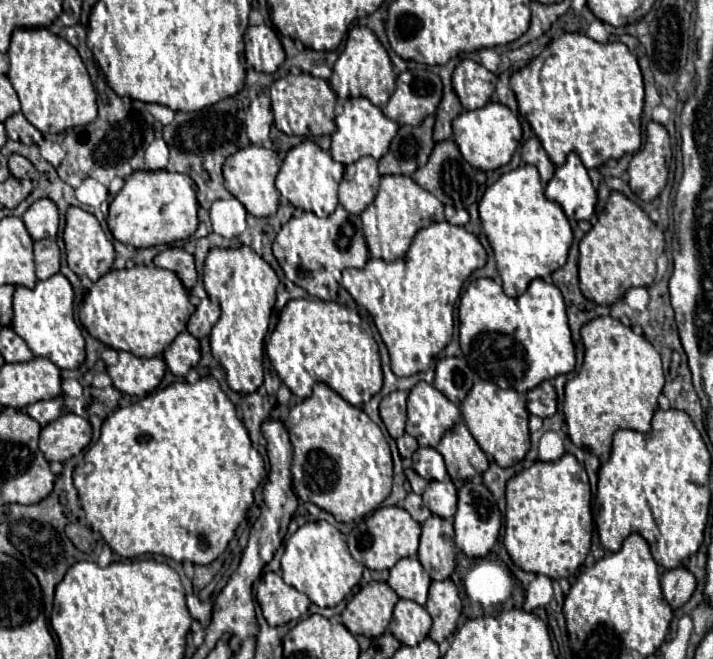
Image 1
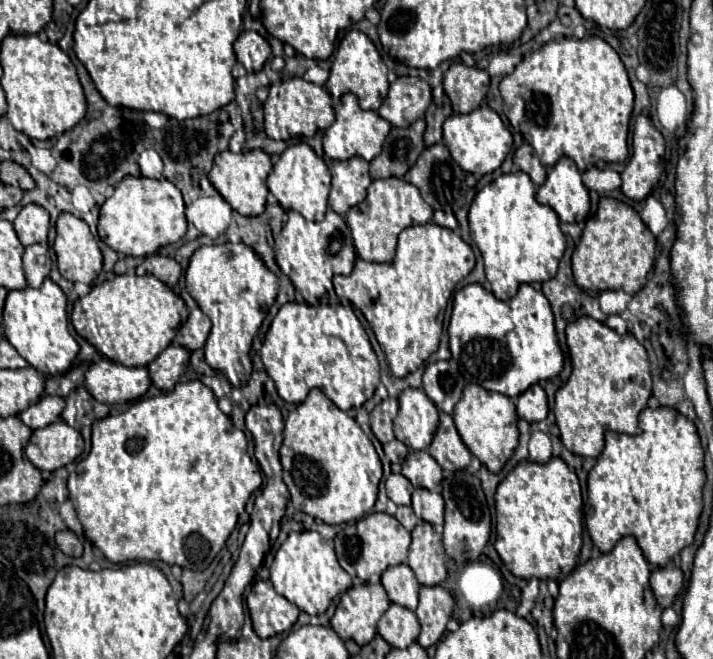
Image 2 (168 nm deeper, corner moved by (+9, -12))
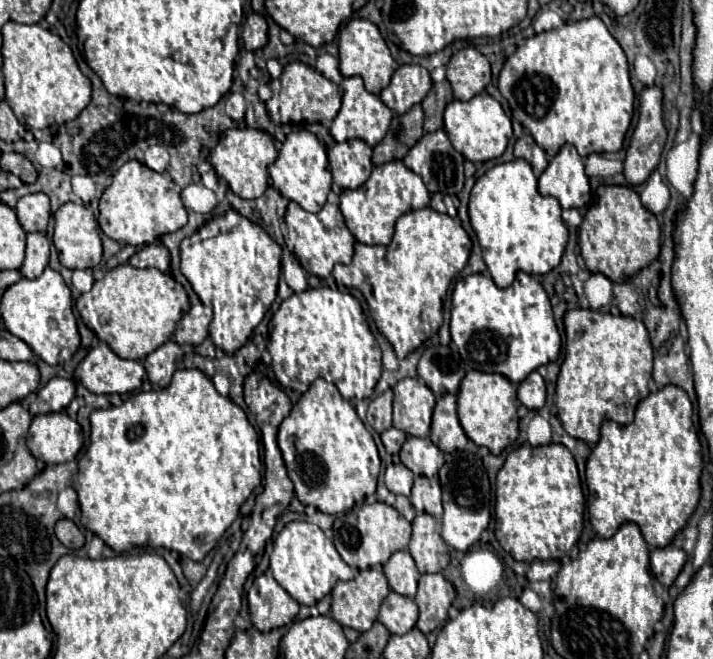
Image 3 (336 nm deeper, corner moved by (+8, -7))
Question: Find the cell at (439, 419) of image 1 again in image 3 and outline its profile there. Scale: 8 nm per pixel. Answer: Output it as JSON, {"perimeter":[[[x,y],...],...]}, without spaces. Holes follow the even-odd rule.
{"perimeter":[[[405,377],[393,387],[393,427],[407,435],[427,437],[435,407],[433,391],[421,381]]]}

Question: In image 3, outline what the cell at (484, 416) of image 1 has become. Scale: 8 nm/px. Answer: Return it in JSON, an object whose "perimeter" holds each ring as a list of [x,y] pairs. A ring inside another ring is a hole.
{"perimeter":[[[469,371],[459,385],[457,393],[457,413],[465,435],[479,447],[487,447],[493,455],[499,455],[509,447],[519,435],[519,417],[517,417],[517,395],[515,385],[499,373]]]}

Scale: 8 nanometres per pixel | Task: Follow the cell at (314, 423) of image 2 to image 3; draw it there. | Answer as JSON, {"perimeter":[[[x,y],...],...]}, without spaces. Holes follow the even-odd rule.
{"perimeter":[[[317,379],[311,383],[311,387],[295,403],[289,417],[283,419],[277,441],[285,459],[289,479],[293,481],[295,493],[303,505],[313,505],[323,513],[337,515],[353,509],[367,495],[375,493],[375,485],[381,469],[377,445],[371,433],[365,429],[363,421],[359,419],[355,407],[341,397],[341,393],[333,383],[327,383],[325,379]]]}

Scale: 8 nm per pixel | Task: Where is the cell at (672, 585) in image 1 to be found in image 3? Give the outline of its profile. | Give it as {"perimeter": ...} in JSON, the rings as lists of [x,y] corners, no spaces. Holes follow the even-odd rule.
{"perimeter":[[[673,543],[651,551],[651,571],[665,587],[669,587],[677,579],[685,561],[687,561],[685,551]]]}

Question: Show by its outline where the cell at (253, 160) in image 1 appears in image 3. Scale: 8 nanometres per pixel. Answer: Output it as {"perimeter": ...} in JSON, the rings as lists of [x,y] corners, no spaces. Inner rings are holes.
{"perimeter":[[[253,127],[245,129],[227,129],[223,139],[211,151],[211,165],[217,175],[229,183],[229,189],[243,199],[257,199],[269,187],[267,167],[277,159],[275,141],[267,131],[259,131]]]}

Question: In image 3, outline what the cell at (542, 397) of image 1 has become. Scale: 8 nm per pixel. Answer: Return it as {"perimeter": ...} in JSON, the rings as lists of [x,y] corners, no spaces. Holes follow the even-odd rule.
{"perimeter":[[[537,371],[527,375],[519,383],[517,397],[519,397],[519,403],[525,405],[527,409],[535,409],[535,411],[541,409],[545,403],[545,381],[543,381],[543,377]]]}

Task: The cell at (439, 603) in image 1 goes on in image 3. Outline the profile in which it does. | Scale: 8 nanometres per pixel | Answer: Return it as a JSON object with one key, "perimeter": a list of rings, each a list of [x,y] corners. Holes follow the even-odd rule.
{"perimeter":[[[421,575],[415,603],[419,607],[417,627],[423,633],[429,633],[447,621],[447,609],[455,599],[455,587],[441,575]]]}

